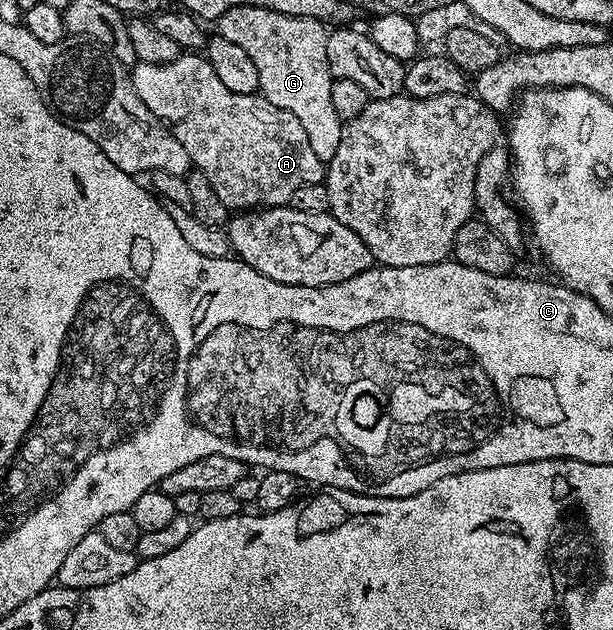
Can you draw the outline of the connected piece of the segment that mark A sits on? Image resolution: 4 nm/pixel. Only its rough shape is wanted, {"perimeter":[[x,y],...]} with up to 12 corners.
{"perimeter":[[205,56],[130,82],[227,210],[323,183],[300,119]]}

